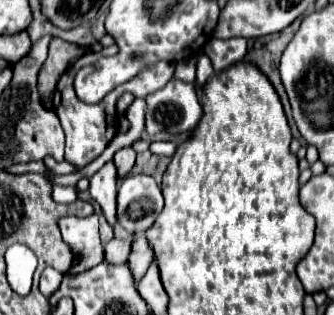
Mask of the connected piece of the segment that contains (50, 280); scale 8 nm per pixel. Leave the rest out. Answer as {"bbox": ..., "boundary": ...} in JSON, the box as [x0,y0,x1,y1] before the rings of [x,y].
{"bbox":[39,267,63,297],"boundary":[[[47,267],[47,269],[43,271],[43,275],[41,275],[41,285],[39,285],[41,293],[43,293],[45,297],[49,297],[51,293],[55,293],[55,291],[59,289],[61,279],[63,279],[63,275],[61,275],[59,271],[55,271],[55,269]]]}

